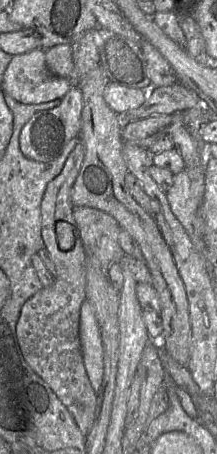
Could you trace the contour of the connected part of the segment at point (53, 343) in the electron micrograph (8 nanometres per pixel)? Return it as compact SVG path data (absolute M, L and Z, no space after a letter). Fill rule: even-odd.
M79 141L68 157L61 173L50 181L41 202L41 233L45 248L55 264L55 281L51 287L44 287L25 302L16 326L18 343L24 359L31 369L39 375L68 408L78 427L87 435L95 420L97 392L88 377L81 351L79 326L80 313L86 299L87 255L73 216L72 189L80 172L85 155L85 146Z

